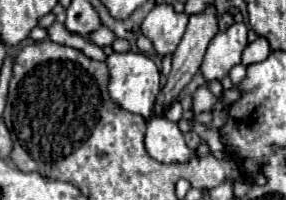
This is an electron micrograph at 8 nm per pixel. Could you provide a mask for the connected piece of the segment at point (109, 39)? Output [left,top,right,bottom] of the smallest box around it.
[86,26,115,46]

